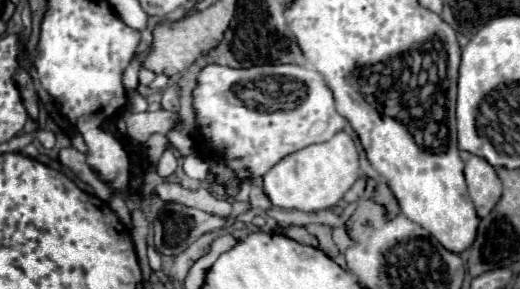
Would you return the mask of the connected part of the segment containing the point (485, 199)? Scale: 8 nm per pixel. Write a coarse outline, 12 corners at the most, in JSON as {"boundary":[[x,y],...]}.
{"boundary":[[486,160],[466,162],[470,198],[478,218],[500,200],[502,182]]}

